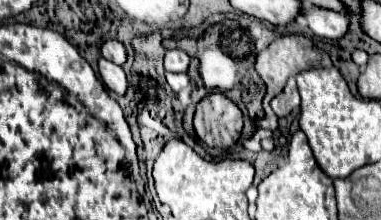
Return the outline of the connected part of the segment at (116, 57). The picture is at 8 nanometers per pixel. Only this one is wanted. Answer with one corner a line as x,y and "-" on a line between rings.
110,39
110,41
106,41
102,45
102,57
122,67
126,63
126,49
124,49
124,45
120,41

